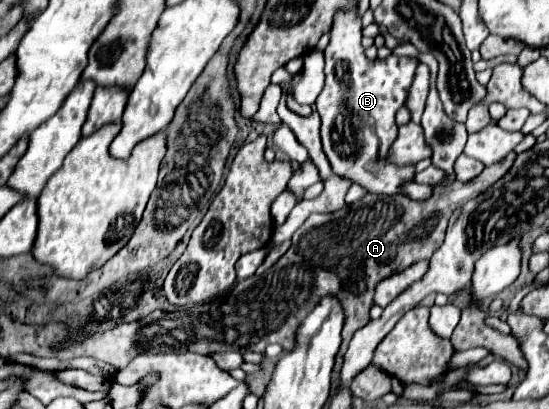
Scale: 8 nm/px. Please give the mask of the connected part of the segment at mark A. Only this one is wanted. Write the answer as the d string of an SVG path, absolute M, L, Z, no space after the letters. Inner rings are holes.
M509 153L501 163L487 167L481 175L477 175L477 179L473 179L469 183L455 181L453 187L449 187L449 191L441 191L441 187L435 187L431 199L427 199L427 201L413 201L405 195L365 195L361 201L357 201L353 205L345 205L343 209L339 209L335 213L327 213L327 215L315 213L293 233L293 243L291 243L289 251L261 277L253 275L245 281L239 281L229 291L225 291L201 305L179 307L175 311L153 311L145 319L117 325L103 333L91 333L79 345L79 349L75 349L75 357L93 357L93 359L105 361L113 367L123 367L125 359L133 359L133 355L139 355L141 349L145 353L195 351L195 353L203 353L203 355L207 355L209 351L263 353L269 343L279 343L283 347L283 351L289 351L289 347L293 349L293 335L295 335L301 319L305 319L305 315L309 315L309 311L313 311L313 307L317 305L317 301L321 297L333 293L341 299L341 303L345 307L345 315L347 315L345 327L343 327L343 343L335 357L335 367L333 367L333 371L339 371L341 363L343 363L343 353L347 351L347 345L349 345L353 333L371 321L369 311L375 305L373 289L377 287L377 283L383 281L385 277L391 277L391 275L411 267L417 261L431 259L435 249L439 249L443 243L451 211L461 207L461 203L475 199L485 189L489 189L495 181L499 181L511 169L515 157L517 157L515 153ZM381 209L385 209L385 211L389 209L389 215L387 213L383 215Z

